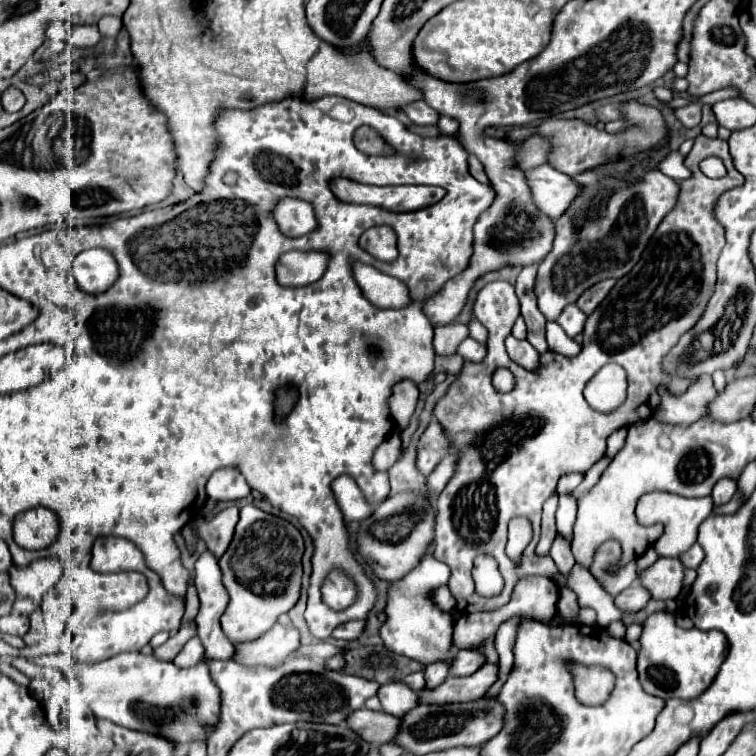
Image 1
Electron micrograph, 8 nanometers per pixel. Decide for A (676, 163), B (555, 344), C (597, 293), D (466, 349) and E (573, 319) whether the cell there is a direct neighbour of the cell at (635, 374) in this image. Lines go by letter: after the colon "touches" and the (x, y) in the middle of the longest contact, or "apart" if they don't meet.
A: touches (688, 168)
B: touches (564, 355)
C: touches (604, 299)
D: touches (481, 360)
E: touches (584, 323)

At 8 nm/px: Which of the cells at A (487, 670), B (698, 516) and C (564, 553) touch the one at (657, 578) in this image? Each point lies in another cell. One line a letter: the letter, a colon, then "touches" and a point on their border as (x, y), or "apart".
A: apart
B: touches (669, 557)
C: apart

